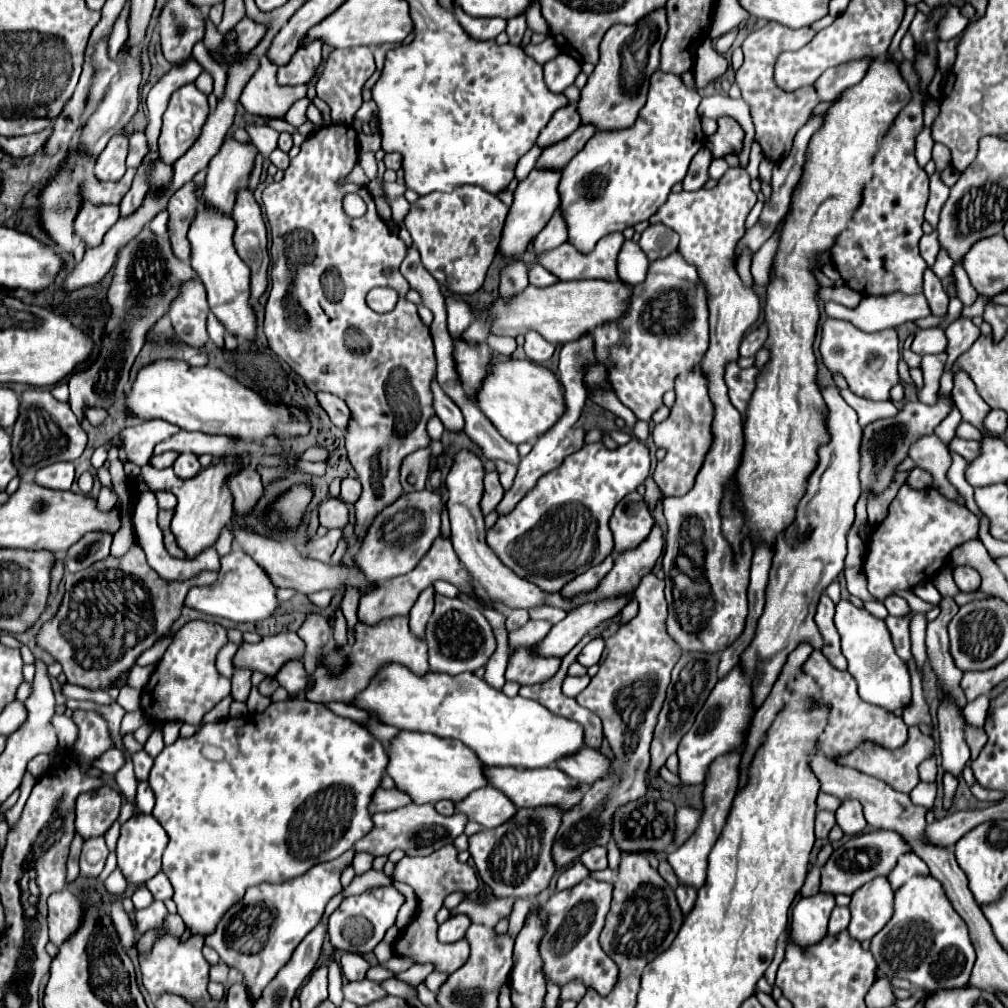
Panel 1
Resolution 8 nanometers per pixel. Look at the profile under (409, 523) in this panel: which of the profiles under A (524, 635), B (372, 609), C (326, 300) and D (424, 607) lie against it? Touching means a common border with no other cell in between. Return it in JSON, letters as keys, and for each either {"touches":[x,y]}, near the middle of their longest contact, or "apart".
{"A":"apart","B":{"touches":[416,565]},"C":{"touches":[376,517]},"D":"apart"}

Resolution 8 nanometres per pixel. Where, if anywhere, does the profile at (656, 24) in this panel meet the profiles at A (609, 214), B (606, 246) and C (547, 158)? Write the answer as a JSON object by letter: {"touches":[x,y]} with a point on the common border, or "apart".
{"A":{"touches":[638,113]},"B":"apart","C":{"touches":[589,124]}}

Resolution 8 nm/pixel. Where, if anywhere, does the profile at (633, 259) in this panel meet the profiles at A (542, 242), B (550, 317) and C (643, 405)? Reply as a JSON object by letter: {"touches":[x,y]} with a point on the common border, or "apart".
{"A":"apart","B":{"touches":[626,282]},"C":{"touches":[646,276]}}

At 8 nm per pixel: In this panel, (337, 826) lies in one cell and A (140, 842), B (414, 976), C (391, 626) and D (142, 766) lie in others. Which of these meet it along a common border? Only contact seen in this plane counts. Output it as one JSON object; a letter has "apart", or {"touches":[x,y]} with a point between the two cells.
{"A":{"touches":[166,834]},"B":"apart","C":{"touches":[314,701]},"D":{"touches":[150,770]}}

